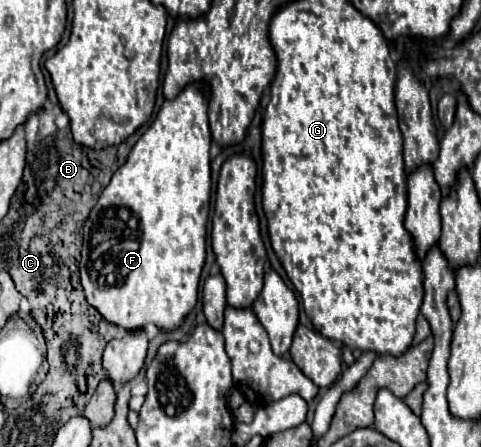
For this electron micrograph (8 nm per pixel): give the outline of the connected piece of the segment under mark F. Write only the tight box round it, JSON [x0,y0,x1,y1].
[79,82,211,330]

